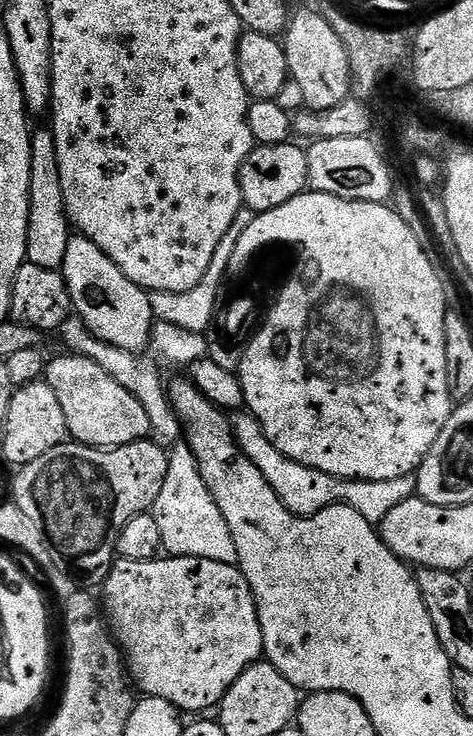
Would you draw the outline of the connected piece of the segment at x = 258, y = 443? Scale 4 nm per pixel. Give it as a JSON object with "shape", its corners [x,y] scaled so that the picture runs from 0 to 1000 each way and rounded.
{"shape":[[[531,565],[520,569],[520,595],[516,594],[516,610],[524,621],[548,633],[556,647],[573,655],[575,663],[590,673],[590,679],[607,692],[626,701],[660,701],[696,690],[702,685],[732,685],[765,704],[774,704],[791,715],[801,715],[850,682],[873,678],[879,664],[871,660],[877,645],[852,647],[850,649],[825,649],[816,655],[791,655],[789,652],[723,652],[708,647],[693,647],[687,641],[674,641],[662,636],[638,633],[617,624],[605,622],[577,602],[562,595],[548,573]]]}

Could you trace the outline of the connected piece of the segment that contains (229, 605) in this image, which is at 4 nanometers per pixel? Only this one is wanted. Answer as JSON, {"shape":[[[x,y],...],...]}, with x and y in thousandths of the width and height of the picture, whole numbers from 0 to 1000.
{"shape":[[[355,755],[353,758],[332,758],[328,761],[302,761],[283,764],[281,761],[247,760],[239,765],[237,776],[230,777],[226,788],[216,795],[216,830],[233,849],[233,857],[247,875],[254,876],[256,887],[266,898],[268,912],[275,914],[275,924],[290,936],[298,935],[304,946],[326,948],[351,948],[383,969],[414,967],[406,970],[431,970],[438,962],[455,963],[463,958],[465,950],[503,927],[503,921],[529,906],[543,901],[558,891],[558,868],[554,867],[554,851],[545,840],[541,815],[533,811],[529,796],[520,785],[507,779],[501,768],[471,768],[469,764],[446,762],[444,758]]]}

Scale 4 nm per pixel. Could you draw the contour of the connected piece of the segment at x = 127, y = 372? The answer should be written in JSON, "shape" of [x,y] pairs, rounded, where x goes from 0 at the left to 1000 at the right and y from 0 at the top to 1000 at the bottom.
{"shape":[[[159,427],[146,429],[140,439],[133,440],[127,455],[131,455],[137,467],[146,471],[142,474],[150,480],[190,485],[195,490],[207,492],[216,497],[216,503],[233,508],[254,524],[262,524],[300,546],[311,567],[317,568],[315,594],[330,605],[362,609],[359,606],[368,605],[378,596],[383,599],[387,582],[355,539],[351,516],[345,516],[336,497],[313,485],[313,481],[262,477],[254,471],[233,470],[230,466],[216,465],[188,450],[167,429]]]}

